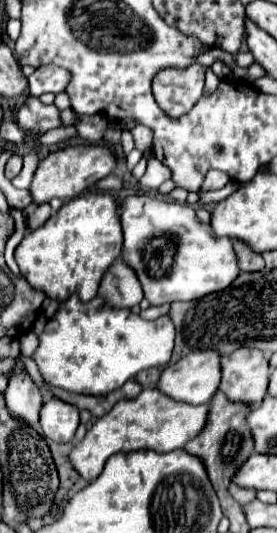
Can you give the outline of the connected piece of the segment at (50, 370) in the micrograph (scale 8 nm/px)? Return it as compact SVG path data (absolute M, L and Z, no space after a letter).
M69 296L59 304L53 318L49 318L33 354L47 384L77 394L103 396L121 388L137 372L169 362L175 338L171 318L159 316L147 322L129 308L111 308L103 304L103 298L81 302L77 296Z

